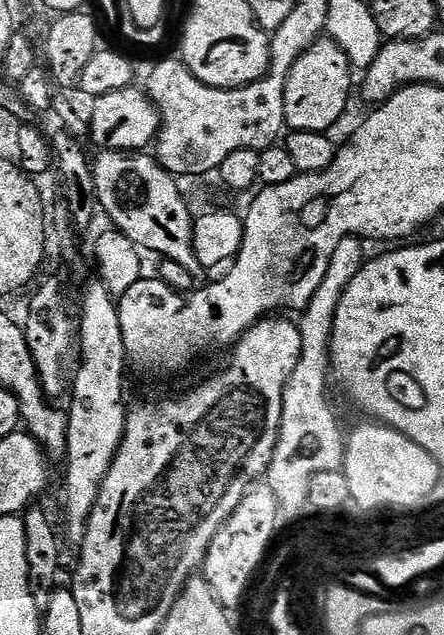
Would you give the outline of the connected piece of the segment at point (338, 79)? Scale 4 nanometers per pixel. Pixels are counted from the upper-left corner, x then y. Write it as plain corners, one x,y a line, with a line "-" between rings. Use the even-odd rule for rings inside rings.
320,37
293,65
289,77
285,81
285,124
291,131
330,132
331,126
347,111
347,102
351,99
351,78
353,72
345,53
333,40

